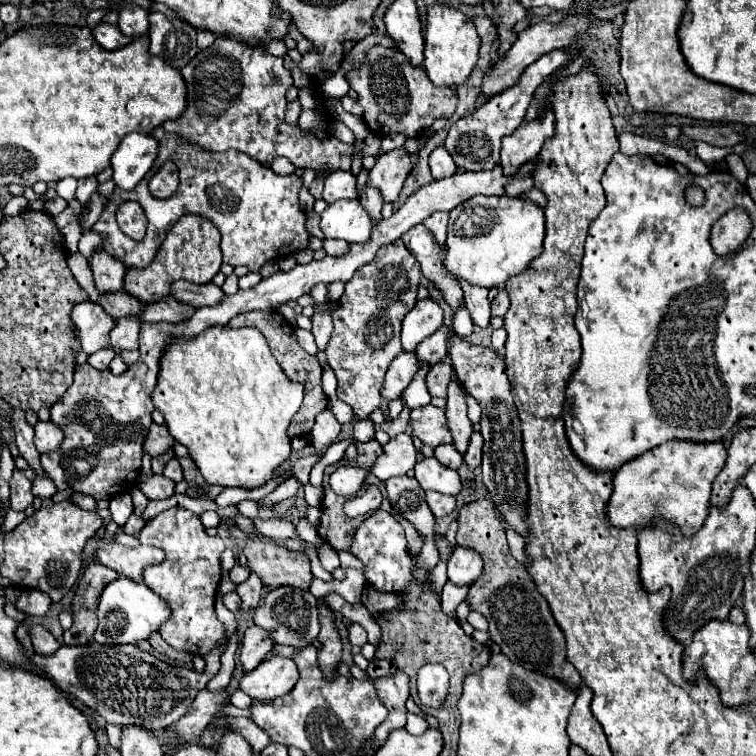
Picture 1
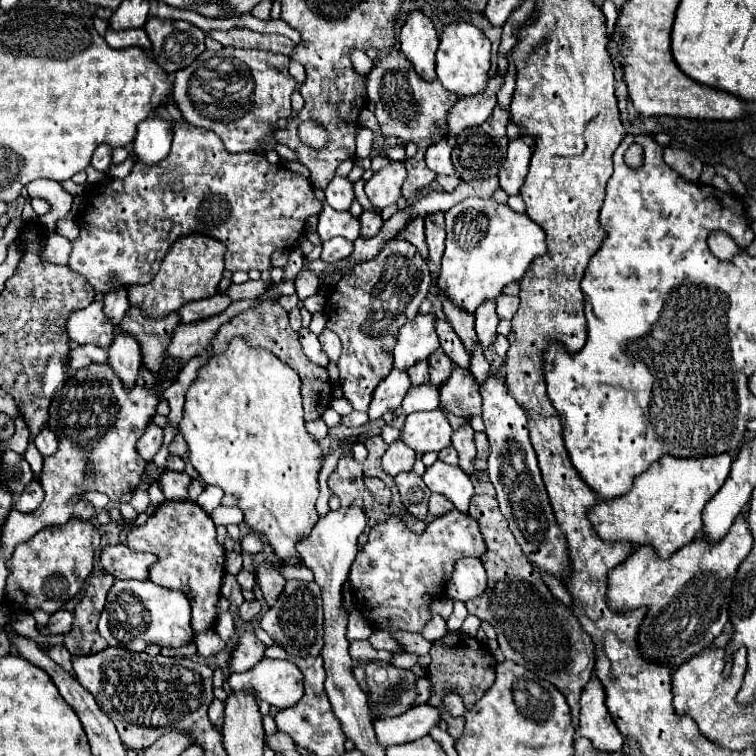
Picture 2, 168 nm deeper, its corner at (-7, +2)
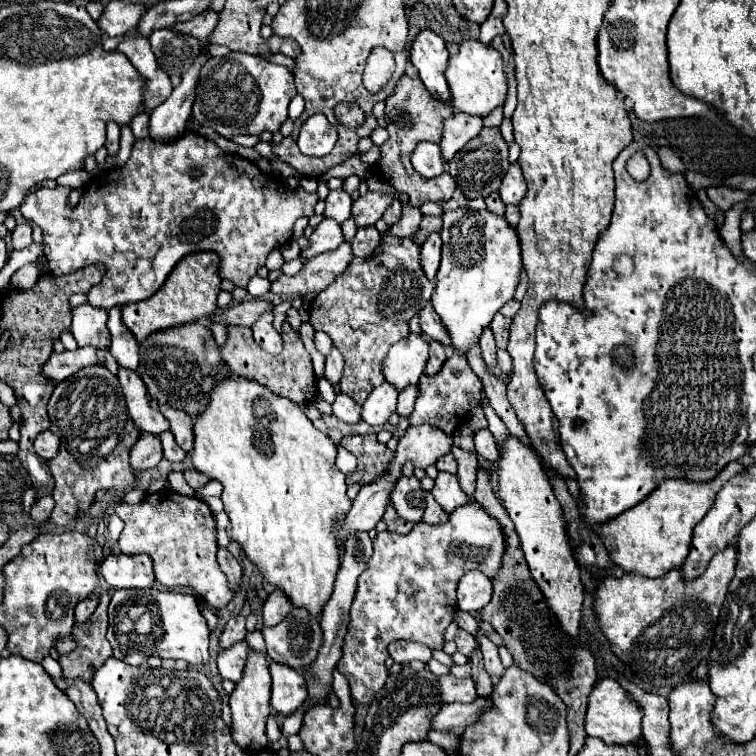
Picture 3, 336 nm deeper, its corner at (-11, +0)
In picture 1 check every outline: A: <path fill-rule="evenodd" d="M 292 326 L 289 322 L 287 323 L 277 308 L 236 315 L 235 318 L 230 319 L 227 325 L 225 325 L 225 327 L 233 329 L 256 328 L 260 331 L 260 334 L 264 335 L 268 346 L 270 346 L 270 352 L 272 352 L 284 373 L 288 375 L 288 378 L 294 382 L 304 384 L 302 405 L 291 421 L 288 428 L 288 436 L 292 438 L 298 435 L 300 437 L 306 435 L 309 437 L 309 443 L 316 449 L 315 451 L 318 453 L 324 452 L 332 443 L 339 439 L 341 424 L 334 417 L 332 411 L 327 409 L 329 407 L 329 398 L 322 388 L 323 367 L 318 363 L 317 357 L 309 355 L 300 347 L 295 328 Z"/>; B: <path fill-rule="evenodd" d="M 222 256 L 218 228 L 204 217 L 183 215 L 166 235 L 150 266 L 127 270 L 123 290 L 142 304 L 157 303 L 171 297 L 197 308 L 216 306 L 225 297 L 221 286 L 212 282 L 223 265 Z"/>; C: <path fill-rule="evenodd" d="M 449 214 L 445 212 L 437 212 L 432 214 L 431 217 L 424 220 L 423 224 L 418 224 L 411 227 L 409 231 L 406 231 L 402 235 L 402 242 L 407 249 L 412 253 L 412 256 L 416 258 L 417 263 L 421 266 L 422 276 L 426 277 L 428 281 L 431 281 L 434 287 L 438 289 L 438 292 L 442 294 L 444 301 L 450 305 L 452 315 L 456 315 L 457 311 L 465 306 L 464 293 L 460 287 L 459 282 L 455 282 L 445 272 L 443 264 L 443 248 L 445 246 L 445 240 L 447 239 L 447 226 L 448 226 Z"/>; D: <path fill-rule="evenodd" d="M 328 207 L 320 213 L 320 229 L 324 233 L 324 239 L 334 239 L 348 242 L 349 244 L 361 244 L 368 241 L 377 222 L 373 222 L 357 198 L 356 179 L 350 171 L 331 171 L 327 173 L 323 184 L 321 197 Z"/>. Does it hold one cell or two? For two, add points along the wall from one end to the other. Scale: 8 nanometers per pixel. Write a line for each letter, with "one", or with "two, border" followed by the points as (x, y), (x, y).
A: two, border (326, 409), (315, 418), (308, 436)
B: two, border (211, 282), (200, 284), (179, 279), (170, 286), (170, 296)
C: two, border (423, 224), (432, 236), (441, 247)
D: two, border (357, 198), (335, 200), (328, 205)

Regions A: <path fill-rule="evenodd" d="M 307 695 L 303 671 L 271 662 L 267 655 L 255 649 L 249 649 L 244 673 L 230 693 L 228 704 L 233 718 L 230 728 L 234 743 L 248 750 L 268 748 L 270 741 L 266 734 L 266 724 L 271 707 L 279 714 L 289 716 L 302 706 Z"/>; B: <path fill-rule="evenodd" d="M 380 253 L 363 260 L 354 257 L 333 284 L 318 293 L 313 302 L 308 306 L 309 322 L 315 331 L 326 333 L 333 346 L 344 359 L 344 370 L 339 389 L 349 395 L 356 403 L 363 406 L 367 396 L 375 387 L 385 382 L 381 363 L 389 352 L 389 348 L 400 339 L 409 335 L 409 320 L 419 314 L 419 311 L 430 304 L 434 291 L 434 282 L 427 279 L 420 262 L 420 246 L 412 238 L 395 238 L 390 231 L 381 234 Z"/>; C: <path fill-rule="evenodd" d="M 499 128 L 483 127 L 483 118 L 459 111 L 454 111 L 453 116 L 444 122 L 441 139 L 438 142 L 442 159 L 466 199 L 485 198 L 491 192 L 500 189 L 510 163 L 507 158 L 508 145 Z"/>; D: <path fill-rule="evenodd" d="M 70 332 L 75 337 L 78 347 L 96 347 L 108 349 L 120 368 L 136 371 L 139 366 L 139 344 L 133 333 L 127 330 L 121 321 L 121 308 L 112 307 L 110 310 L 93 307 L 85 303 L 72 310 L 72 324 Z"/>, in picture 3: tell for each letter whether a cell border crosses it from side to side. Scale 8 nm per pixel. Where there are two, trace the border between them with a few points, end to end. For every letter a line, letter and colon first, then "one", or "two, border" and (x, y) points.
A: two, border (272, 662), (268, 666), (271, 678), (269, 691), (269, 703), (271, 706)
B: one
C: two, border (484, 127), (450, 159), (447, 165)
D: two, border (108, 310), (106, 323), (110, 335), (108, 348)

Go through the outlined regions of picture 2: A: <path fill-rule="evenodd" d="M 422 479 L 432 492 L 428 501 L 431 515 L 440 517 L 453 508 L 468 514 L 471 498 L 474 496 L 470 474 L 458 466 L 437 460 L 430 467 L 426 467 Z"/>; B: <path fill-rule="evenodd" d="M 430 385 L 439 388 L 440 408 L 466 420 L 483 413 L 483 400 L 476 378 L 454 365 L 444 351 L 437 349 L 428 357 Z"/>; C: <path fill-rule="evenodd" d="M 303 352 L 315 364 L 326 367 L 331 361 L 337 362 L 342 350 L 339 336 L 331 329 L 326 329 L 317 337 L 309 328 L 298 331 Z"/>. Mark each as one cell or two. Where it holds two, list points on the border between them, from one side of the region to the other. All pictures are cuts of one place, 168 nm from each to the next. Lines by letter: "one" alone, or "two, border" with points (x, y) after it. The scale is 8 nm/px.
A: two, border (432, 492), (439, 492), (444, 495), (455, 507)
B: two, border (453, 364), (447, 380), (437, 386)
C: two, border (318, 337), (321, 348), (330, 361)

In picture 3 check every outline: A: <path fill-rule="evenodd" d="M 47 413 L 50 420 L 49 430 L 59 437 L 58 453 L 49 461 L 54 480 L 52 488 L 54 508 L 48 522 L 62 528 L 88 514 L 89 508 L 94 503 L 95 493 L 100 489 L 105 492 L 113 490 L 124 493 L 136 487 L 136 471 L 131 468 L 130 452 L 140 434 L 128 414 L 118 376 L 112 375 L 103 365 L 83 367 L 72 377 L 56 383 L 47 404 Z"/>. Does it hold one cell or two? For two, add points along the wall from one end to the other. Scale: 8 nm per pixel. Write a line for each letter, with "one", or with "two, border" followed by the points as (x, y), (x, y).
A: one

